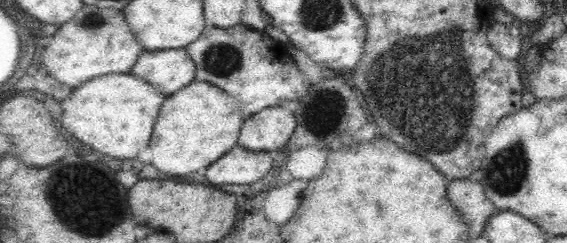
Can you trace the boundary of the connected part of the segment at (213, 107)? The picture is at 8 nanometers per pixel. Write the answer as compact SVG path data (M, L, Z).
M194 79L164 99L150 141L152 165L170 175L186 175L208 167L238 144L244 121L231 95L212 83Z

